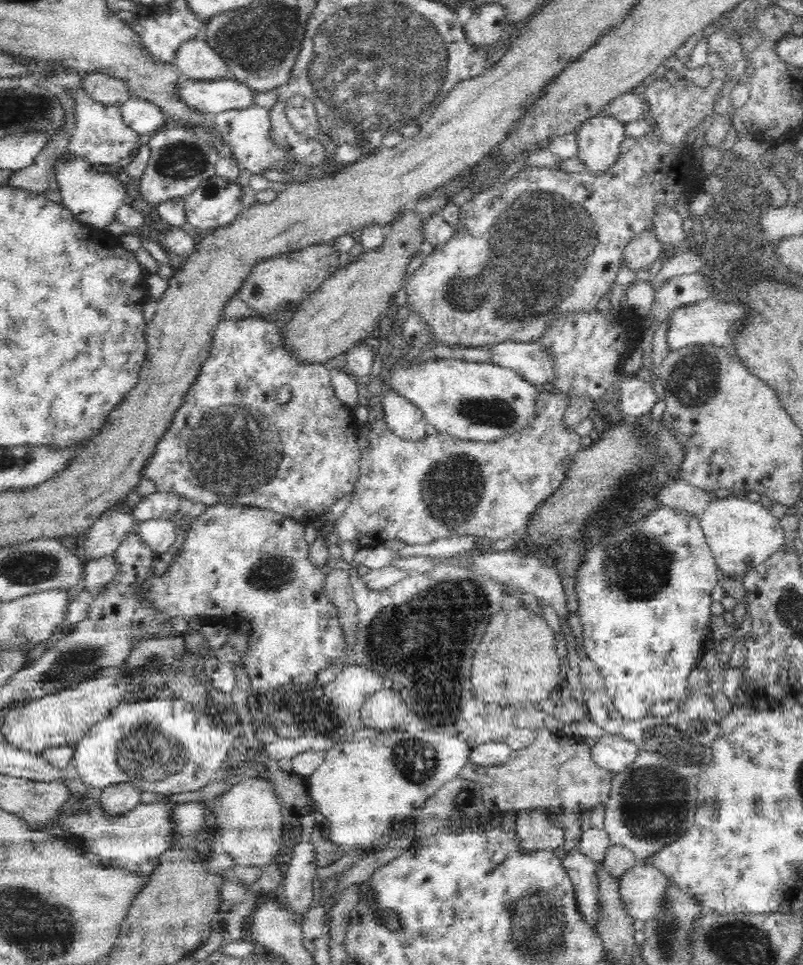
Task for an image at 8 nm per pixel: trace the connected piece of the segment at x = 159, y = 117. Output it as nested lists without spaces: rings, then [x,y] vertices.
[[[131,96],[121,105],[124,122],[138,134],[154,134],[167,122],[164,111],[141,97]]]

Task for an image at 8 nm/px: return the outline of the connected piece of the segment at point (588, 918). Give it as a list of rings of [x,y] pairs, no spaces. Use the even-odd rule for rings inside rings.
[[[580,846],[572,850],[564,859],[564,866],[576,888],[577,904],[584,913],[584,919],[590,927],[596,927],[598,914],[598,875],[596,870],[600,864],[594,863],[580,851]]]

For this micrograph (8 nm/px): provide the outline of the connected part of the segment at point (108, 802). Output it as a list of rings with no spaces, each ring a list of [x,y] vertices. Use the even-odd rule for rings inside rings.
[[[130,784],[110,786],[102,791],[100,807],[106,815],[123,815],[140,803],[141,793]]]

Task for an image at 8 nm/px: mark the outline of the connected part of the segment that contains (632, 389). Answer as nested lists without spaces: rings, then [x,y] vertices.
[[[636,376],[625,379],[620,385],[618,409],[624,416],[642,416],[650,413],[658,399],[654,387]]]

